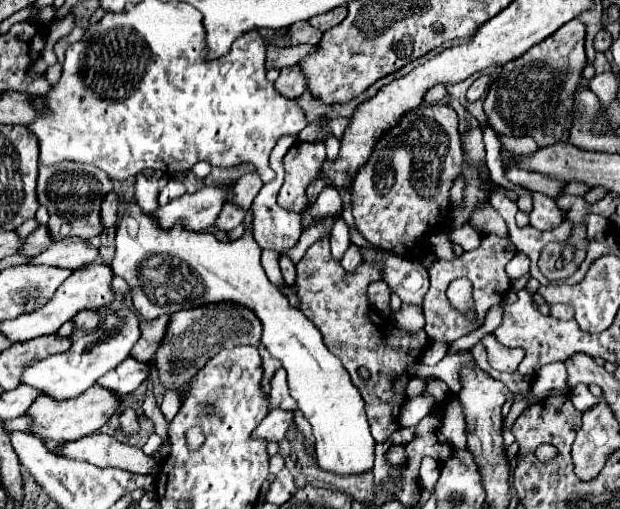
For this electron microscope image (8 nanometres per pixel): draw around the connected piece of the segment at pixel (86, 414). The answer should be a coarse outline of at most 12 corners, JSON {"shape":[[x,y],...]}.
{"shape":[[92,385],[52,401],[40,395],[26,415],[40,439],[76,441],[98,431],[122,399]]}

